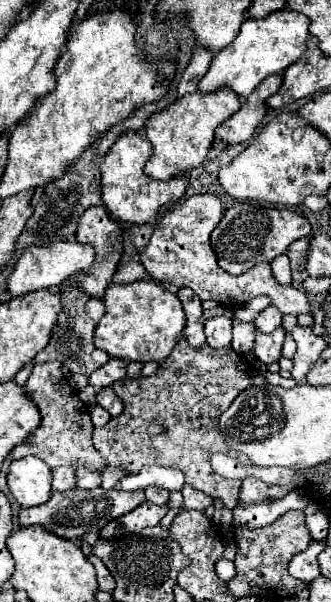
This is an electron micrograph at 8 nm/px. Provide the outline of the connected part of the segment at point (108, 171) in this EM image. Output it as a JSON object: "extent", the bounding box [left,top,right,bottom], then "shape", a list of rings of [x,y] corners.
{"extent":[101,131,188,223],"shape":[[[125,131],[109,149],[101,163],[101,189],[103,203],[109,213],[119,221],[129,223],[149,223],[159,213],[159,207],[183,197],[188,186],[188,176],[179,175],[169,181],[157,181],[143,173],[147,159],[151,157],[151,143],[135,131]]]}

